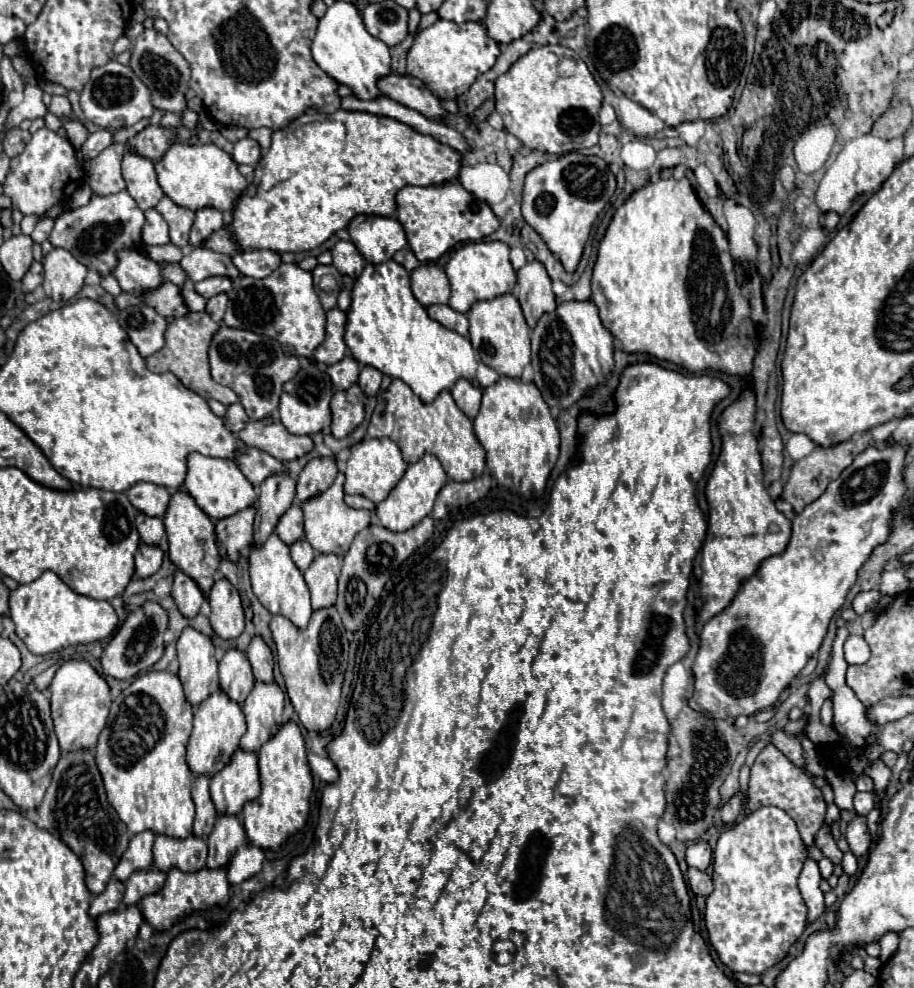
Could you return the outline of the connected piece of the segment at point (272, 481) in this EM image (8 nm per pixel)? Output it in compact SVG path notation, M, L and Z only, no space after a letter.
M289 472L269 476L261 484L257 516L255 516L255 544L263 544L275 530L277 520L287 512L295 500L295 478Z

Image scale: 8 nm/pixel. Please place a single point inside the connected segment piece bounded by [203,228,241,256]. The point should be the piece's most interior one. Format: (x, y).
(220, 241)

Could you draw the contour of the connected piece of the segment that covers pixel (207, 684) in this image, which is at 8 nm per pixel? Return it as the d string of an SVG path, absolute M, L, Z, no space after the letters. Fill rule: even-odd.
M185 628L177 640L177 658L179 658L179 680L185 688L185 698L195 706L203 702L209 694L219 690L219 672L215 660L215 644L209 636L195 628Z

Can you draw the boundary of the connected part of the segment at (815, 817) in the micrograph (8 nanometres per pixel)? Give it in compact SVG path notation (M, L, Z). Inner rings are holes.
M767 744L755 764L751 766L751 780L749 780L749 794L745 800L745 814L751 814L763 806L777 806L785 810L797 824L797 830L801 834L801 840L807 848L815 846L815 836L823 826L825 818L825 800L821 790L813 784L811 776L807 776L801 768L793 766L787 756L783 756L781 750L777 750L773 744Z

